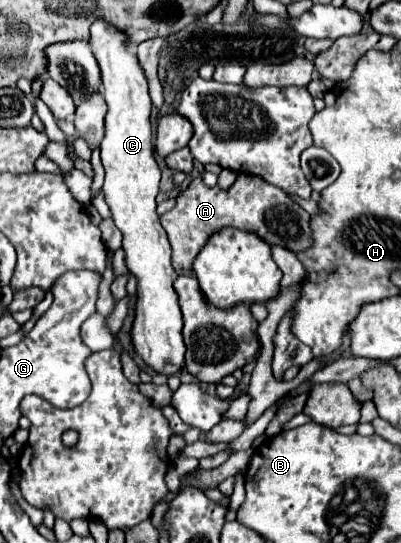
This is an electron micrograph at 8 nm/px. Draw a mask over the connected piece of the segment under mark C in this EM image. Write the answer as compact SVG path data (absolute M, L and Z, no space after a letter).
M95 20L91 24L91 52L101 68L101 86L103 96L107 102L107 116L105 116L105 138L101 142L101 160L105 166L105 202L111 208L115 226L123 232L123 248L125 248L125 262L131 274L139 278L137 288L137 308L135 308L135 322L131 330L131 338L135 344L137 354L145 360L145 364L157 372L157 378L165 382L165 378L177 374L183 368L183 334L181 334L181 310L177 304L177 292L173 288L173 282L177 278L173 266L171 266L171 244L167 240L167 234L163 232L163 226L159 224L159 216L155 212L155 196L159 192L159 180L161 170L155 162L153 152L153 132L151 132L151 98L147 90L147 80L143 74L143 68L139 66L139 58L133 50L127 48L127 36L105 20Z

